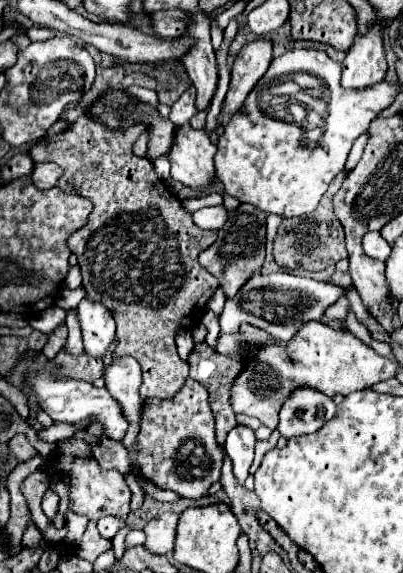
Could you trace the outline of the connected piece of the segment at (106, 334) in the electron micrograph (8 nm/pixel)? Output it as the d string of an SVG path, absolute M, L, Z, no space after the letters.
M84 298L78 304L78 314L86 352L94 358L104 358L110 344L114 342L114 332L116 332L112 314L102 304L90 298Z

